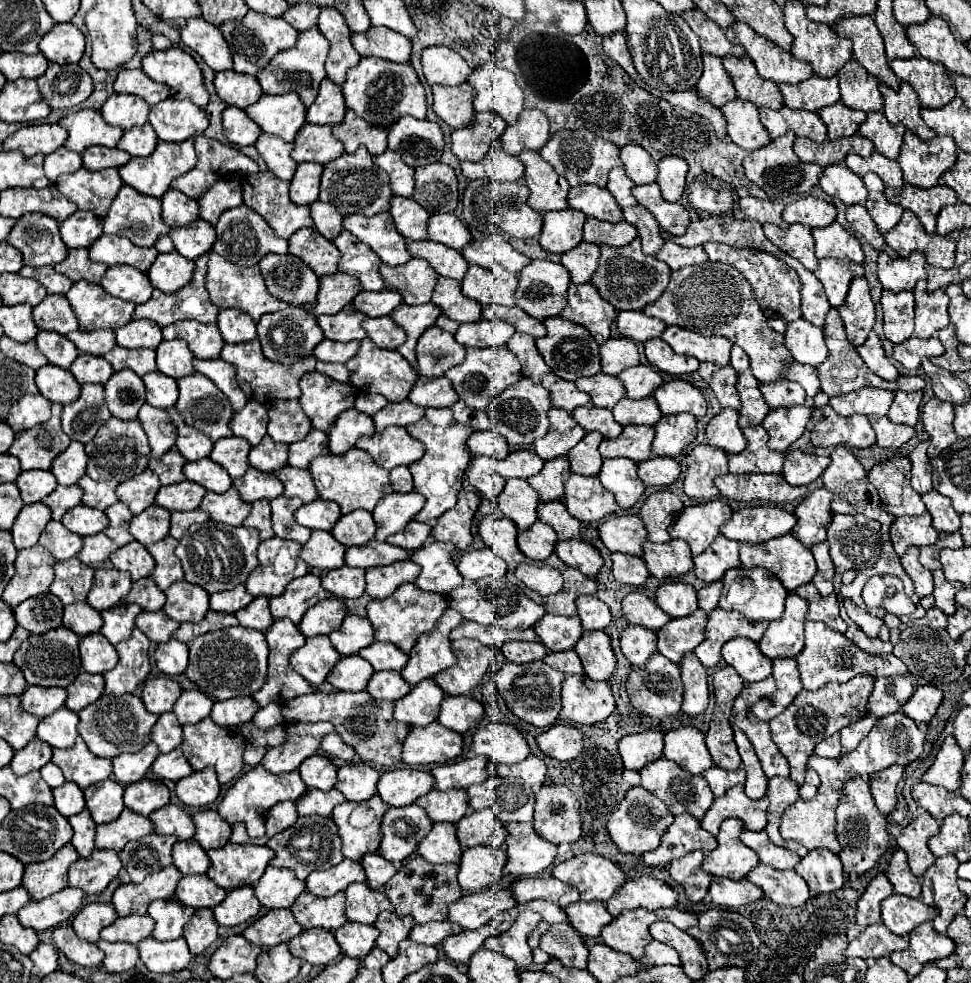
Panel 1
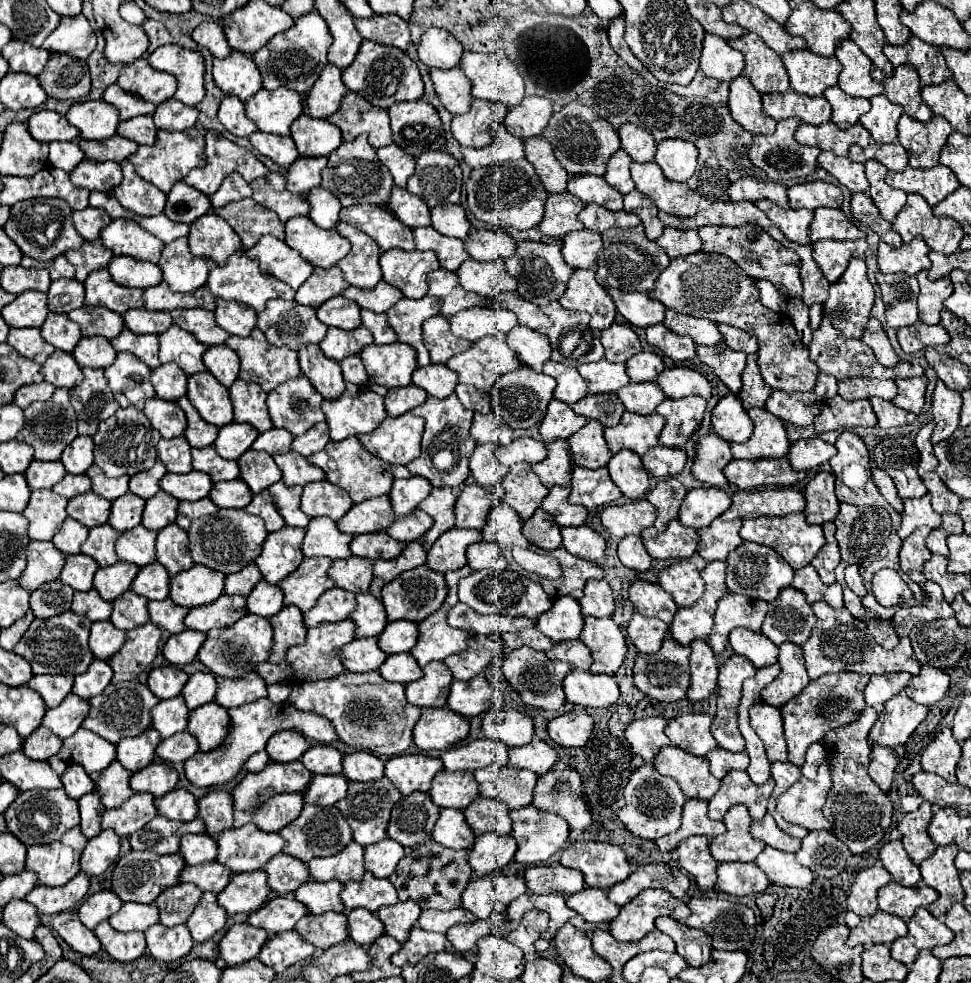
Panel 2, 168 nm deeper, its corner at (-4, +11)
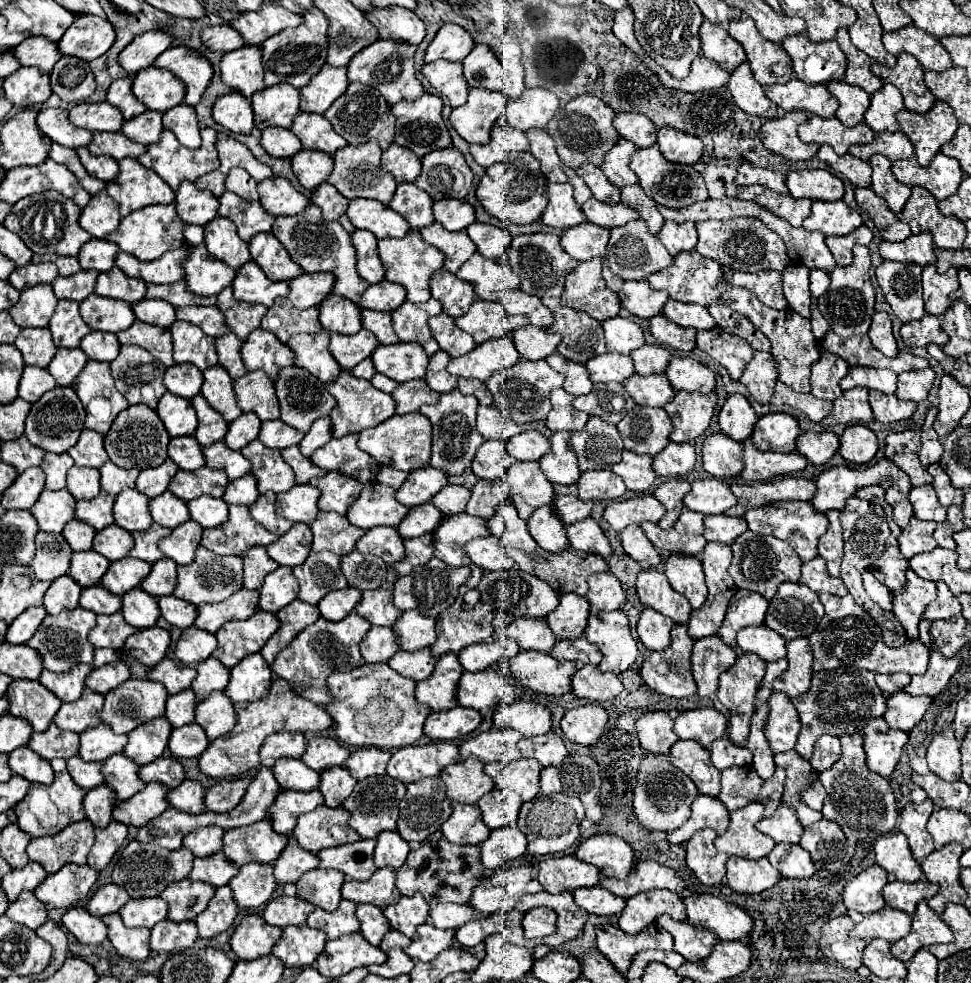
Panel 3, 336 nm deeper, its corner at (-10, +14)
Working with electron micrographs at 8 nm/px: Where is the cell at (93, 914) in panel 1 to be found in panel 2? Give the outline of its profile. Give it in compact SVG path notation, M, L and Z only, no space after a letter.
M102 890L102 892L88 896L88 900L78 908L78 916L84 926L94 930L96 924L100 924L102 920L108 920L112 914L116 914L116 910L120 910L120 906L122 906L122 900L112 890Z

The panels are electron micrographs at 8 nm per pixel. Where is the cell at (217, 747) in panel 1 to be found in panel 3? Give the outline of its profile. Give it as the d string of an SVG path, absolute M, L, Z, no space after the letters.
M222 691L212 693L208 699L196 705L196 723L206 731L208 739L214 741L220 735L230 733L232 725L236 723L234 705Z

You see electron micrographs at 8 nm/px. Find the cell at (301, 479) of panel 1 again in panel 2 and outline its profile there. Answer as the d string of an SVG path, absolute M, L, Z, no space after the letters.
M286 452L286 454L278 454L274 456L278 468L282 470L282 482L286 486L302 486L302 484L310 484L310 482L320 482L324 480L324 470L308 464L308 460L304 456L300 456L298 452Z

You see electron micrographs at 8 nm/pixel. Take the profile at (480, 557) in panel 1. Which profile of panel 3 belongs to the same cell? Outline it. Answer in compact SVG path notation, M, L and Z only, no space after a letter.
M492 535L486 539L474 539L466 543L464 551L470 557L470 561L484 571L506 571L514 565L514 561L506 555L500 541Z

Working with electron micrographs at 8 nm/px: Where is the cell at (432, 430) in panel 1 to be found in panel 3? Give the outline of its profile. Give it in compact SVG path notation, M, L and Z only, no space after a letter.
M458 389L442 395L438 403L424 405L420 409L422 415L426 415L432 423L432 457L428 461L430 467L436 467L448 475L462 475L464 469L470 467L476 449L484 443L484 437L476 431L476 397L466 397Z

